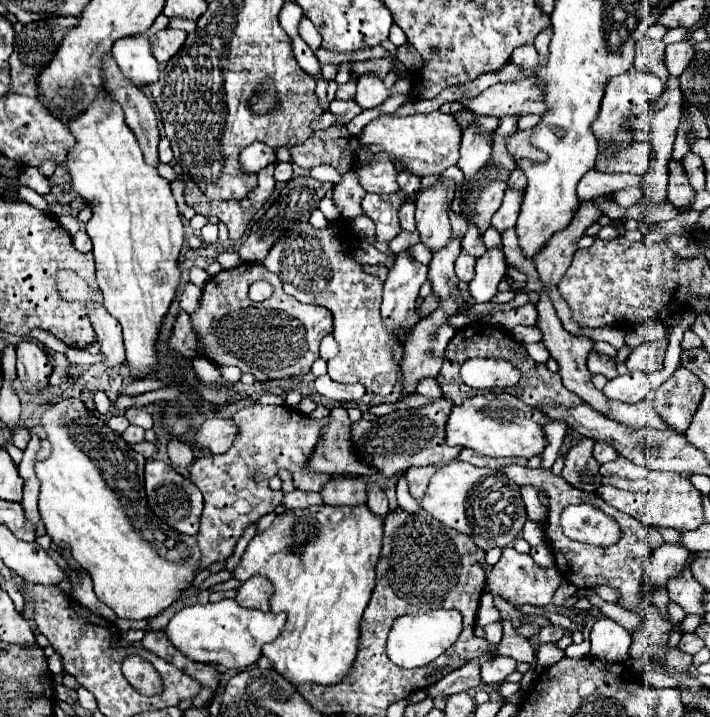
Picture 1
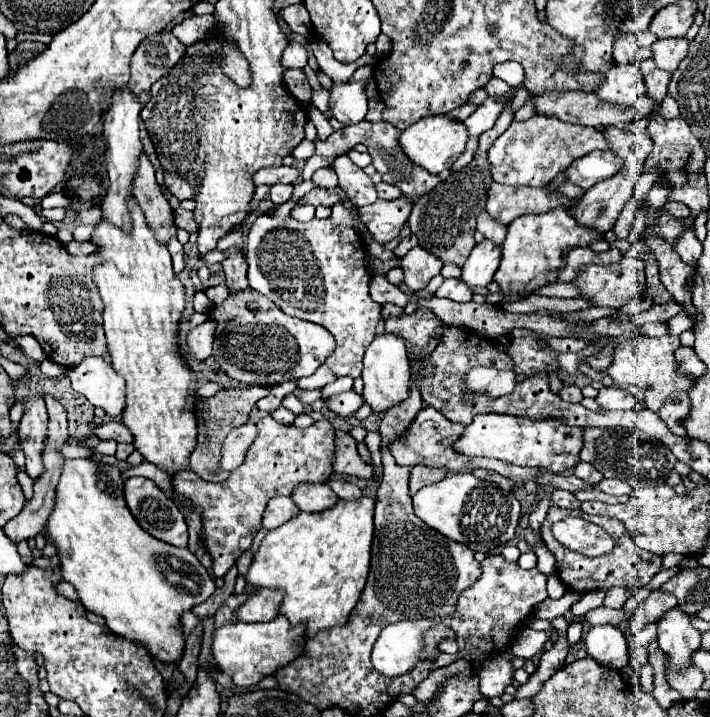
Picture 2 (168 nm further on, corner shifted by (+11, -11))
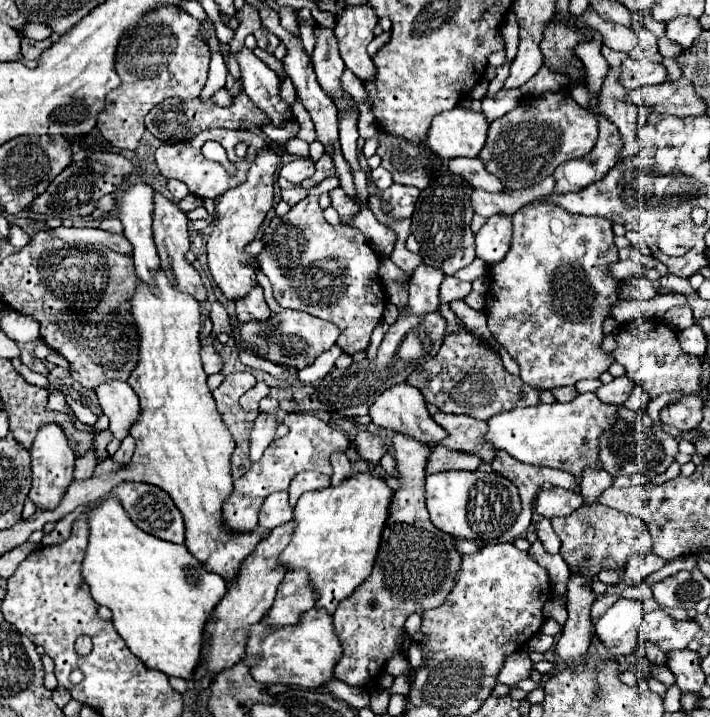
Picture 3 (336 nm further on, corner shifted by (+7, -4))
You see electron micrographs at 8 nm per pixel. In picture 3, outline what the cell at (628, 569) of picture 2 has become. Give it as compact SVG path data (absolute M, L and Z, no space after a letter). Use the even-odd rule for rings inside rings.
M583 504L577 512L551 520L551 524L561 540L561 556L569 564L569 570L585 578L593 578L601 570L623 570L631 556L653 552L651 534L639 518L603 504Z

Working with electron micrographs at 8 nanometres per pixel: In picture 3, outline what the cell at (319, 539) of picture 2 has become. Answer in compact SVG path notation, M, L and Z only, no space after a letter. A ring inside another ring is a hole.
M357 474L339 486L329 486L317 492L305 492L293 518L293 534L289 546L281 552L279 564L285 570L305 570L313 592L317 592L315 606L335 612L341 600L349 598L353 590L371 574L381 530L387 520L387 504L391 488L373 474Z

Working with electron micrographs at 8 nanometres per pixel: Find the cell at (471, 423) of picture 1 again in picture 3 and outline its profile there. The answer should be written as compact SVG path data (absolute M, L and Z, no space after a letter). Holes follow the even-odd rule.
M579 394L575 400L561 404L561 402L553 402L553 404L539 404L539 406L529 406L529 408L515 408L509 412L501 412L497 416L491 416L487 420L487 434L485 434L485 442L491 444L495 450L503 450L509 456L513 456L515 460L523 462L523 464L531 464L531 466L547 466L547 468L557 468L563 472L571 472L573 476L581 476L583 468L587 466L597 466L601 468L601 464L597 462L597 444L599 444L599 436L605 428L615 424L615 412L619 406L611 406L611 404L603 404L595 394Z

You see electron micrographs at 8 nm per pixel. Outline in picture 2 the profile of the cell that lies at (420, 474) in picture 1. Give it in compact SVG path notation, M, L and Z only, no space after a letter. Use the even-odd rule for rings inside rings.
M415 465L411 469L411 481L409 481L409 491L411 495L415 495L421 487L437 483L441 479L445 479L447 471L439 469L439 467L425 467L425 465Z

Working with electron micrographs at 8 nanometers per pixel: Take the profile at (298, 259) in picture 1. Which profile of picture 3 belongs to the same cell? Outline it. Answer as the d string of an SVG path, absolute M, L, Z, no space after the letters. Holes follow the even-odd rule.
M337 174L313 186L305 200L295 204L285 216L273 216L265 226L263 250L257 256L259 268L273 286L273 296L281 308L301 310L329 320L341 328L337 346L353 356L367 350L373 328L381 322L385 292L377 278L379 256L373 252L361 230L351 226L331 226L319 208L319 196L339 186Z

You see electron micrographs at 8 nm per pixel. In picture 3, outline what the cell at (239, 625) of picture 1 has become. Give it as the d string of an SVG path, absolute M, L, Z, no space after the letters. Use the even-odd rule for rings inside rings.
M323 608L303 612L301 620L291 626L267 626L263 622L247 628L245 664L259 684L297 684L319 688L333 678L333 666L341 656L341 644L333 632L333 620Z

